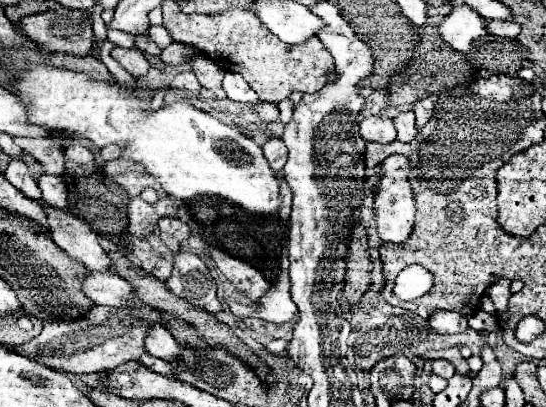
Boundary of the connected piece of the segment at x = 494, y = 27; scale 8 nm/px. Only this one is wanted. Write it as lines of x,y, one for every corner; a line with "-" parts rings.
488,21
488,31
492,35
500,35
500,37
518,37
520,33
520,25
514,21

